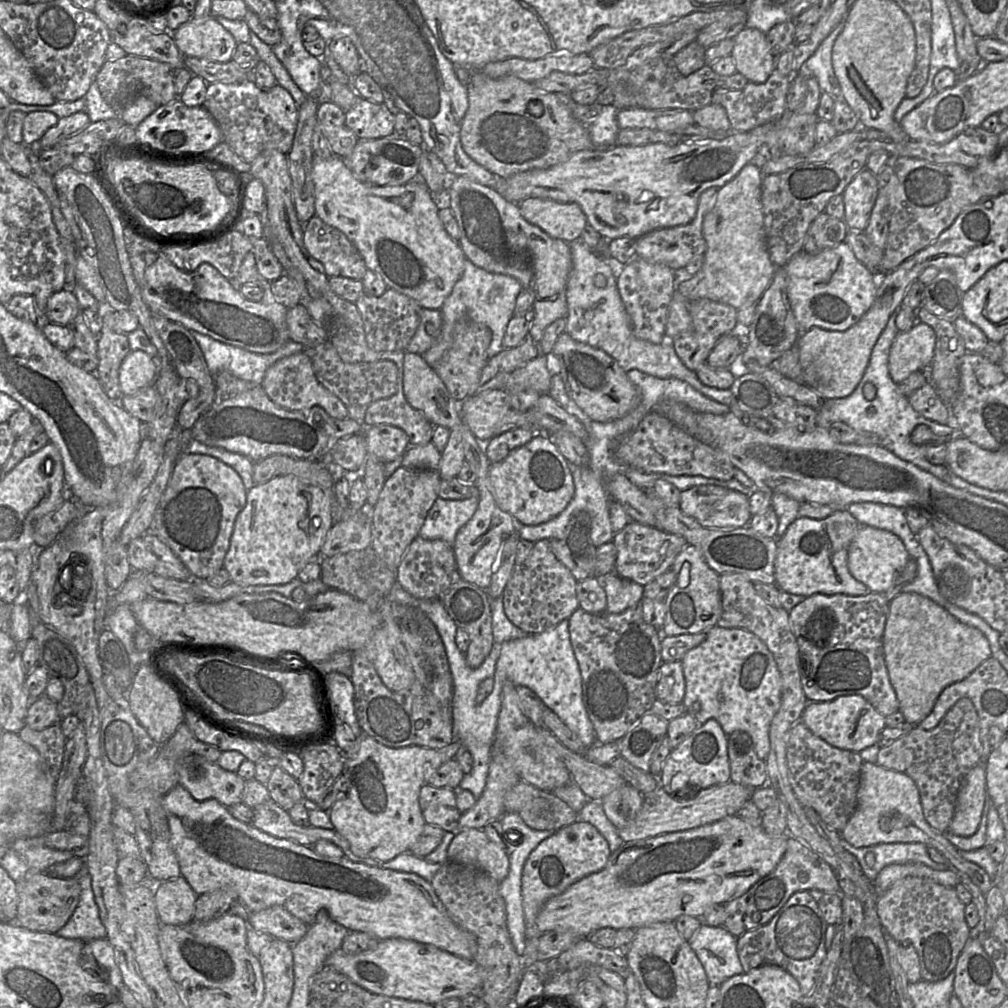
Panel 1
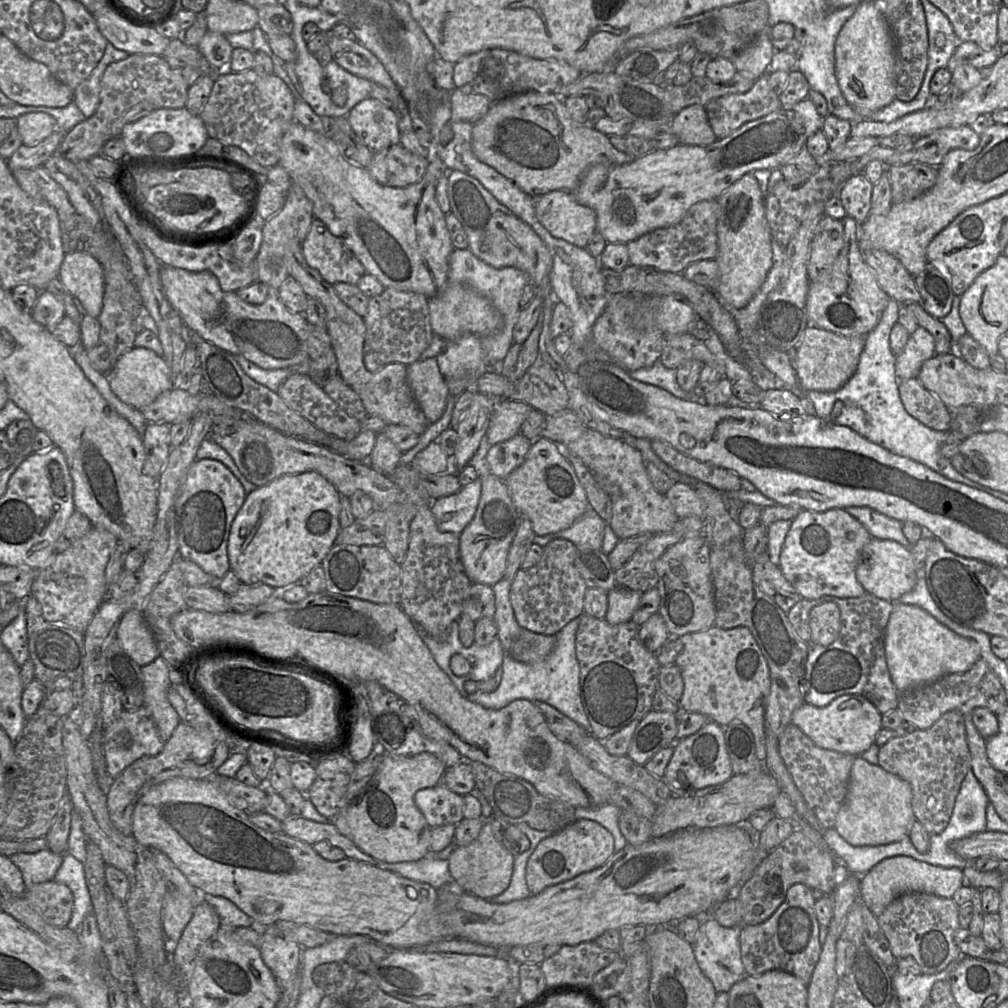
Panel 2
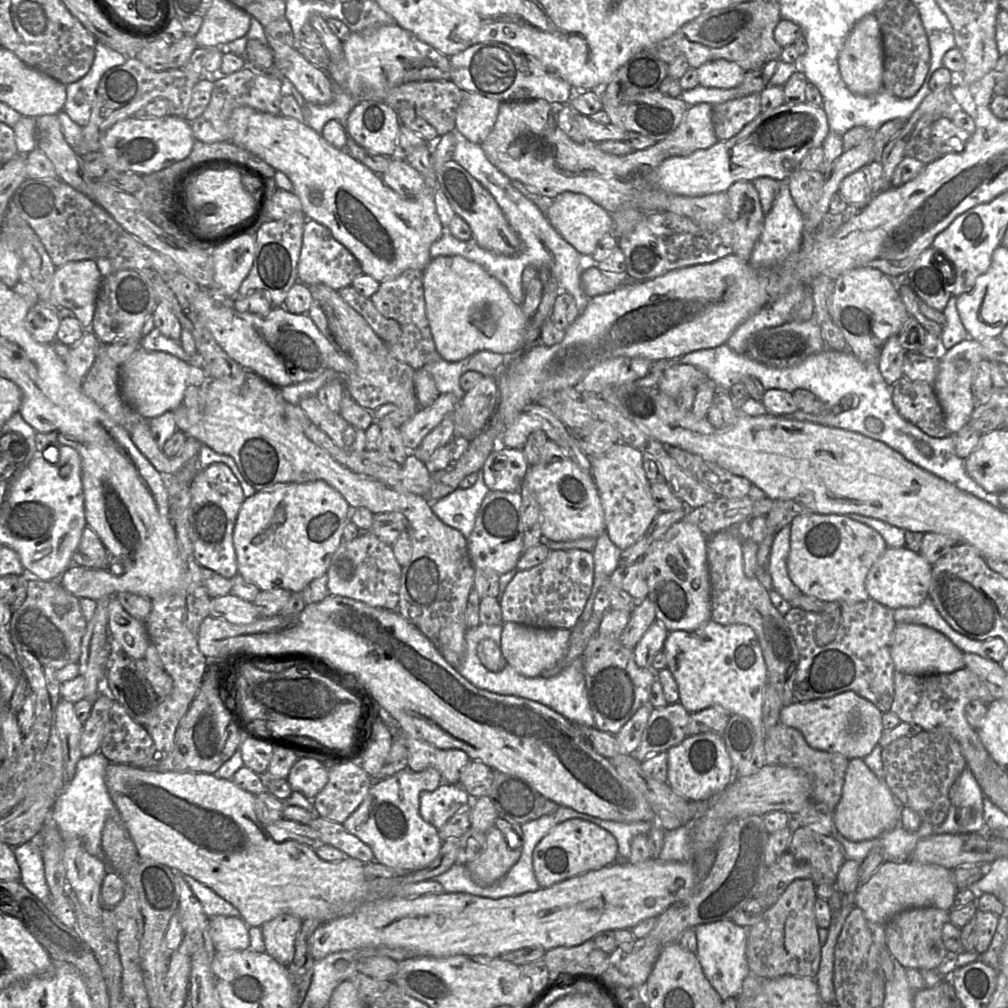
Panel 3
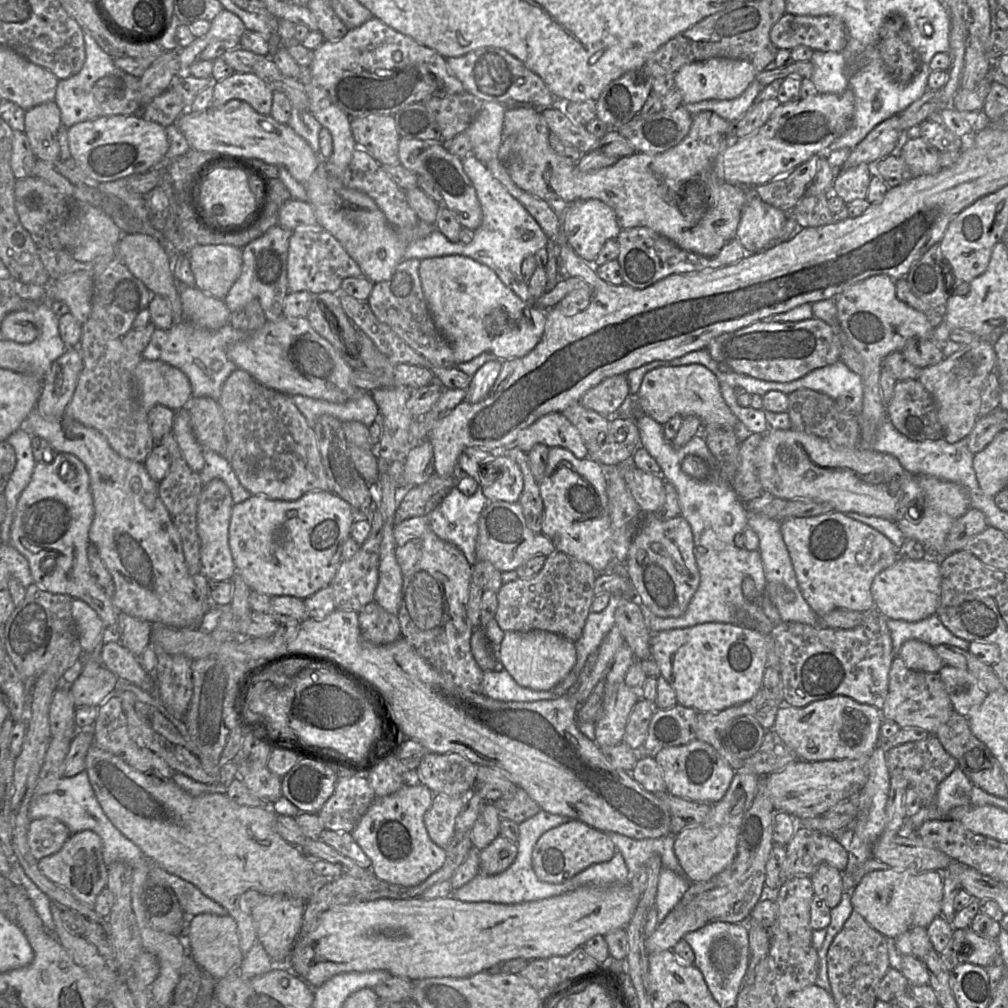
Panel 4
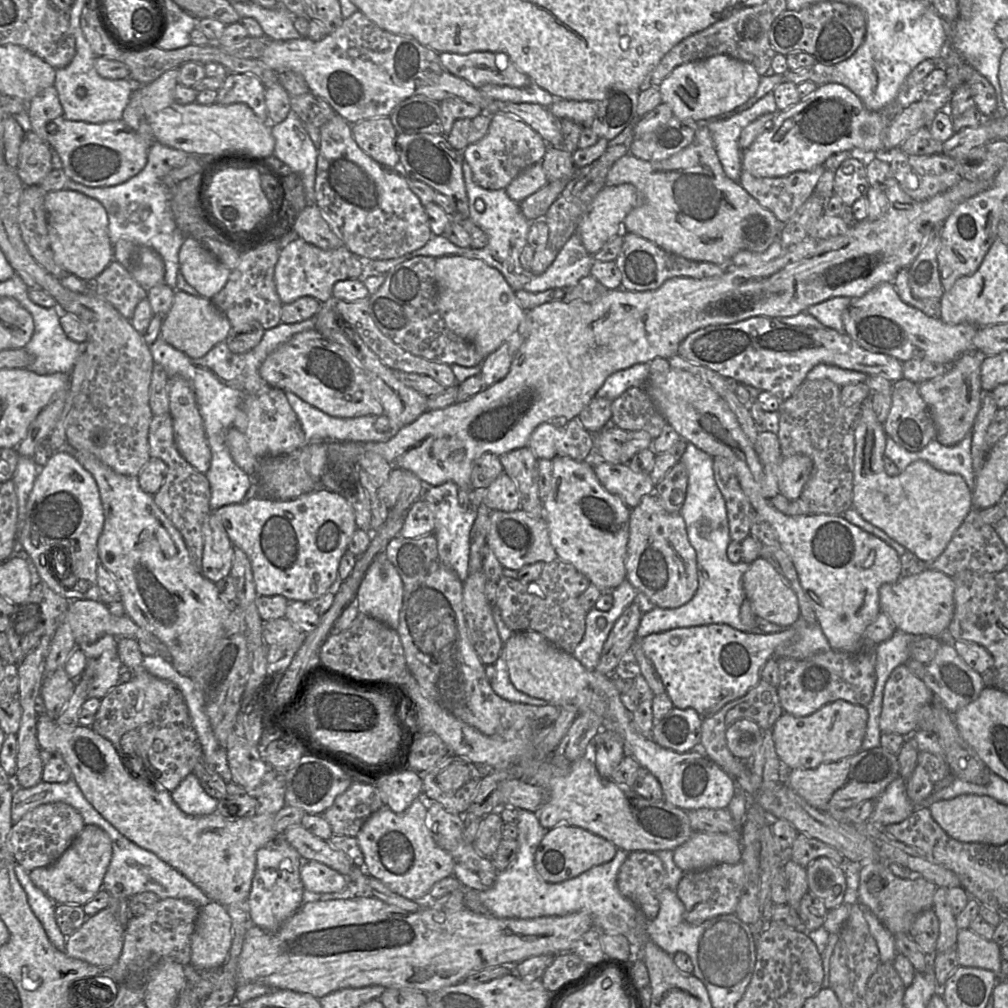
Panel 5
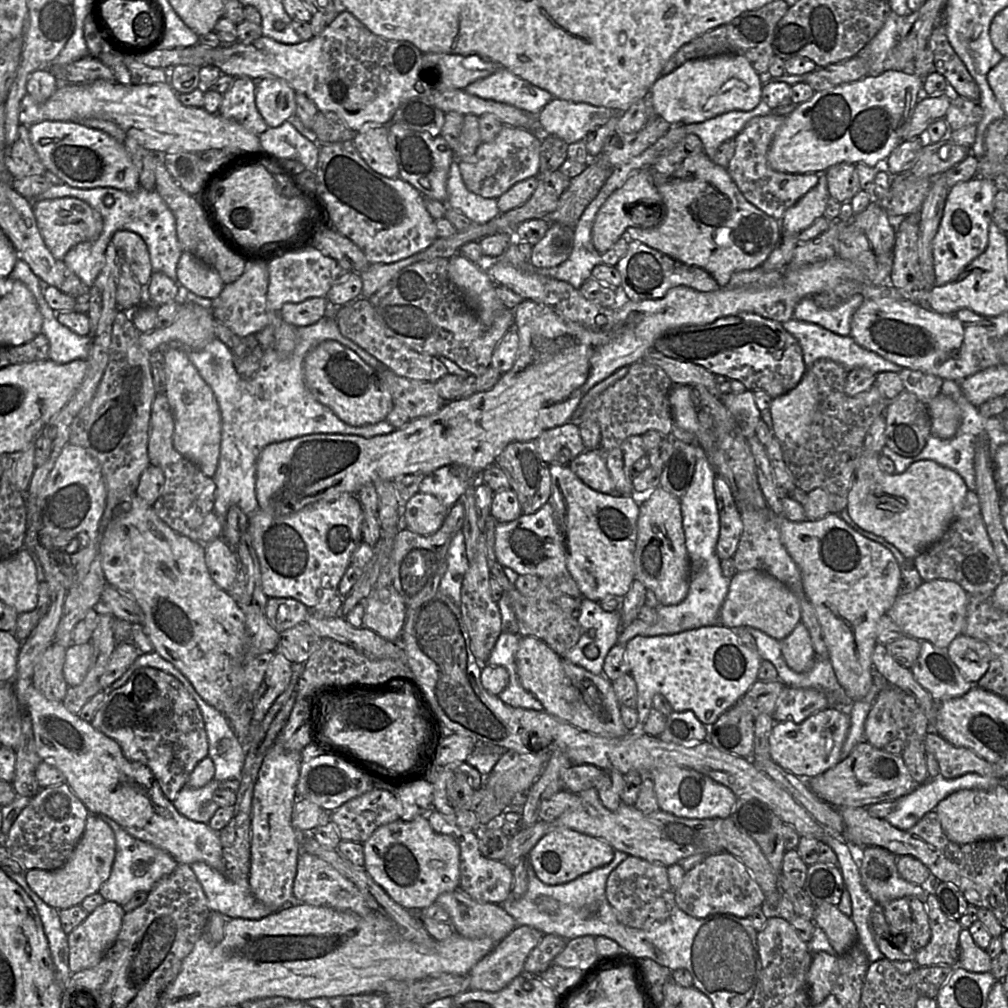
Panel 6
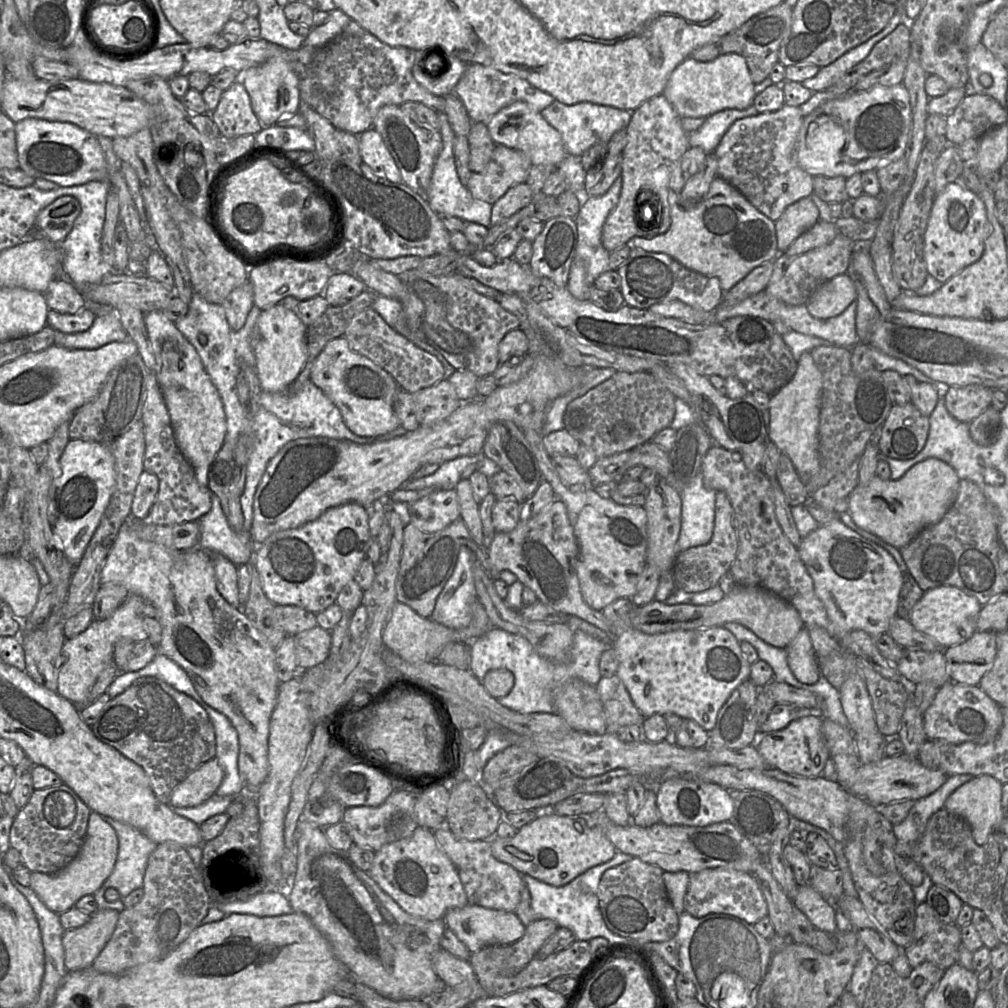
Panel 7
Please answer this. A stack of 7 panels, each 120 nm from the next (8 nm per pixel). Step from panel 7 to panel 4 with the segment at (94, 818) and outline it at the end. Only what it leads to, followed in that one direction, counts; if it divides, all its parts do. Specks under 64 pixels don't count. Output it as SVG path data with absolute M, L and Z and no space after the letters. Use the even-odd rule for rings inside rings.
M91 830L72 834L58 852L42 858L38 863L40 871L47 878L65 888L76 899L91 908L98 894L107 887L108 873L103 860L102 840Z

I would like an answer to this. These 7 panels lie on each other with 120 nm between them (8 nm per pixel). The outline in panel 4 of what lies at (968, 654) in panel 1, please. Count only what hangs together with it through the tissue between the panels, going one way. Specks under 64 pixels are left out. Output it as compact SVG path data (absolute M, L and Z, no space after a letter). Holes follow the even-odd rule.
M908 640L900 648L898 656L906 667L919 672L938 673L945 665L934 647L919 640Z

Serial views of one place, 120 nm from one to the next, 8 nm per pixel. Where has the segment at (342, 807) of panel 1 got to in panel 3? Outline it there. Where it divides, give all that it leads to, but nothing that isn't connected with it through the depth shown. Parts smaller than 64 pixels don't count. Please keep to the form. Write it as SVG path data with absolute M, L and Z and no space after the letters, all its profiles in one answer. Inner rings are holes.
M433 767L421 772L413 772L405 769L392 777L382 781L374 781L366 798L343 823L345 829L368 845L378 863L394 868L395 870L416 871L425 868L438 856L443 841L439 836L439 830L427 823L420 815L420 795L424 791L432 792L442 784L442 777Z

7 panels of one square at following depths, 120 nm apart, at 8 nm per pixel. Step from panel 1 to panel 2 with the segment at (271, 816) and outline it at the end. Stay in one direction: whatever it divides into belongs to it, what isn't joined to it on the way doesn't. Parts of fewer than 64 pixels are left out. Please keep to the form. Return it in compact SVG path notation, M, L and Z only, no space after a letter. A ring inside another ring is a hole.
M289 816L282 822L282 832L310 845L325 841L344 851L346 858L366 862L377 867L377 860L359 849L352 840L339 832L333 822L320 823L301 816Z

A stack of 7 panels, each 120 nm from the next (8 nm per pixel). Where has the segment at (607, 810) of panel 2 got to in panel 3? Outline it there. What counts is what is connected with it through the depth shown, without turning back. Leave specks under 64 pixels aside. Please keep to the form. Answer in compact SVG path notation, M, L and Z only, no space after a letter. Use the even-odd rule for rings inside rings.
M575 811L575 813L576 813L576 814L582 814L582 815L589 816L589 820L590 820L590 822L591 822L591 823L594 823L594 824L596 824L596 825L600 826L601 828L603 828L603 829L605 829L605 830L607 830L608 832L610 832L610 833L611 833L611 834L612 834L612 835L616 838L616 840L617 840L619 857L620 857L620 858L622 858L622 860L623 860L623 861L628 861L628 859L629 859L629 857L630 857L630 852L631 852L631 842L632 842L633 838L634 838L635 836L639 835L639 834L647 835L647 834L648 834L648 832L651 830L651 827L652 827L652 822L622 823L622 822L615 822L615 821L603 820L603 819L600 819L600 818L597 818L597 817L594 817L594 816L590 816L590 815L588 815L588 814L581 813L581 812L577 812L577 811Z

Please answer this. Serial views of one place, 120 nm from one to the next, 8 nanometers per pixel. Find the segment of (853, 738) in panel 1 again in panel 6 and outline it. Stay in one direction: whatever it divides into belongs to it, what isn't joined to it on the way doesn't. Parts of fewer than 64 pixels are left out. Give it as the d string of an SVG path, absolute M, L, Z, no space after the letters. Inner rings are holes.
M835 708L820 710L801 723L775 722L769 736L770 758L783 769L810 779L841 761L841 749L850 727L850 716Z

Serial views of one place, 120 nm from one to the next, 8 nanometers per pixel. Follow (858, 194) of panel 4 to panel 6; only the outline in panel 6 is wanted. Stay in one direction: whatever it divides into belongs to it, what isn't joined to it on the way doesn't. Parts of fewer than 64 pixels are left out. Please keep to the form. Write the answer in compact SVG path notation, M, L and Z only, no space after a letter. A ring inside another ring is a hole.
M842 162L828 168L824 173L829 197L840 203L851 202L861 190L856 165Z

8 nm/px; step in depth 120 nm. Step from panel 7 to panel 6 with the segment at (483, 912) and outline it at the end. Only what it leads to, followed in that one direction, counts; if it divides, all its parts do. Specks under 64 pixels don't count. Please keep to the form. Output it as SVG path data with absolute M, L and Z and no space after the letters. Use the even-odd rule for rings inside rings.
M461 888L440 894L435 903L439 904L449 914L449 923L455 932L466 938L490 938L495 942L500 942L518 926L516 920L501 905L478 902Z

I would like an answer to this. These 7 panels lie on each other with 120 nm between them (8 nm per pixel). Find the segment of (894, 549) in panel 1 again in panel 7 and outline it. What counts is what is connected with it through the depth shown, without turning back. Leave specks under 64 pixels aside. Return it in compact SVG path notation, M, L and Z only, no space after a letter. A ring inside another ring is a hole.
M944 585L925 591L914 605L909 621L915 629L934 639L943 650L970 639L977 631L982 605L974 597L958 587Z

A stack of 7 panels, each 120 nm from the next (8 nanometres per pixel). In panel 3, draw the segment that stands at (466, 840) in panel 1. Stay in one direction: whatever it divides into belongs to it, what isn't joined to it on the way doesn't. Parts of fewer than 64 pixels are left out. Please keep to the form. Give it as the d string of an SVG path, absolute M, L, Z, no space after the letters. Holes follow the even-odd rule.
M492 826L486 833L483 853L468 863L472 879L480 886L490 886L502 879L518 862L521 850L510 849L501 831Z

